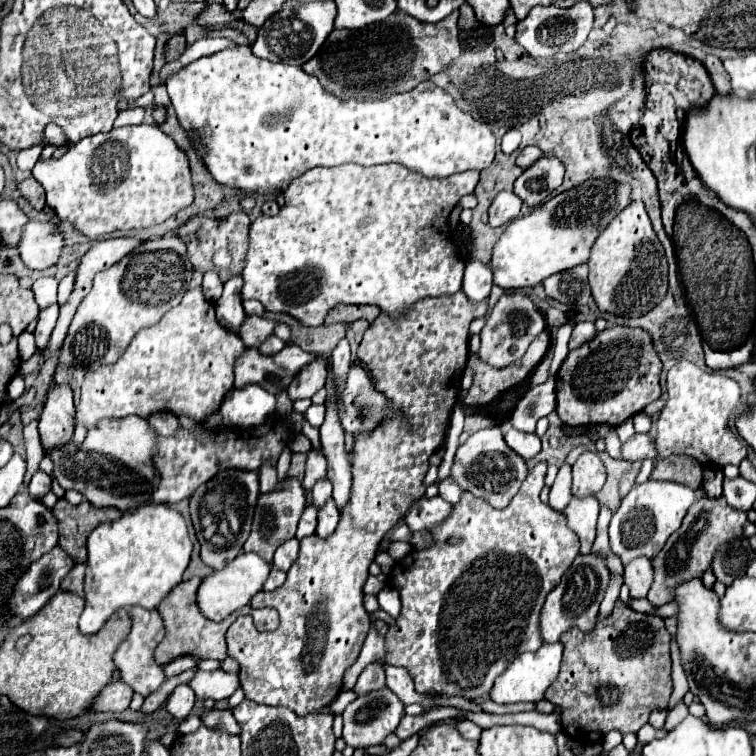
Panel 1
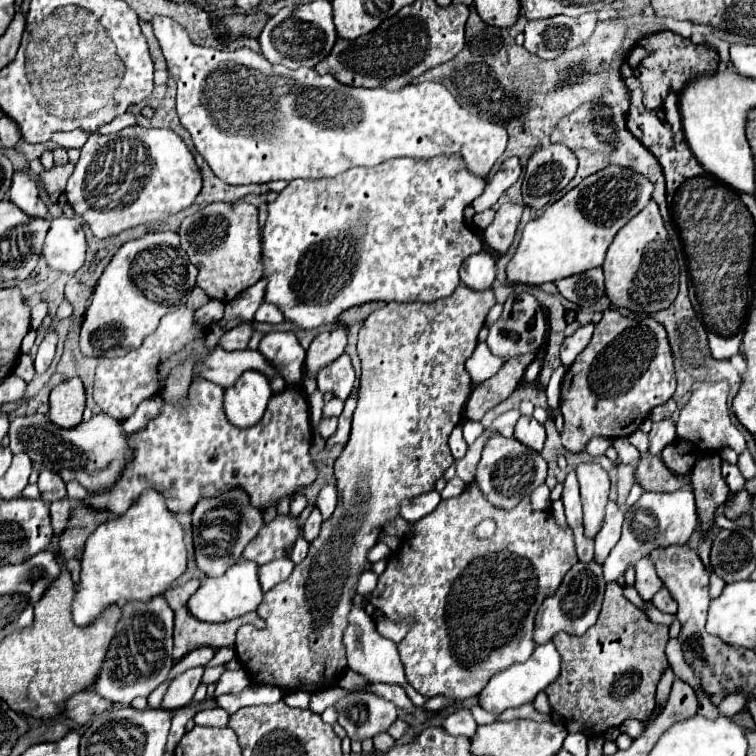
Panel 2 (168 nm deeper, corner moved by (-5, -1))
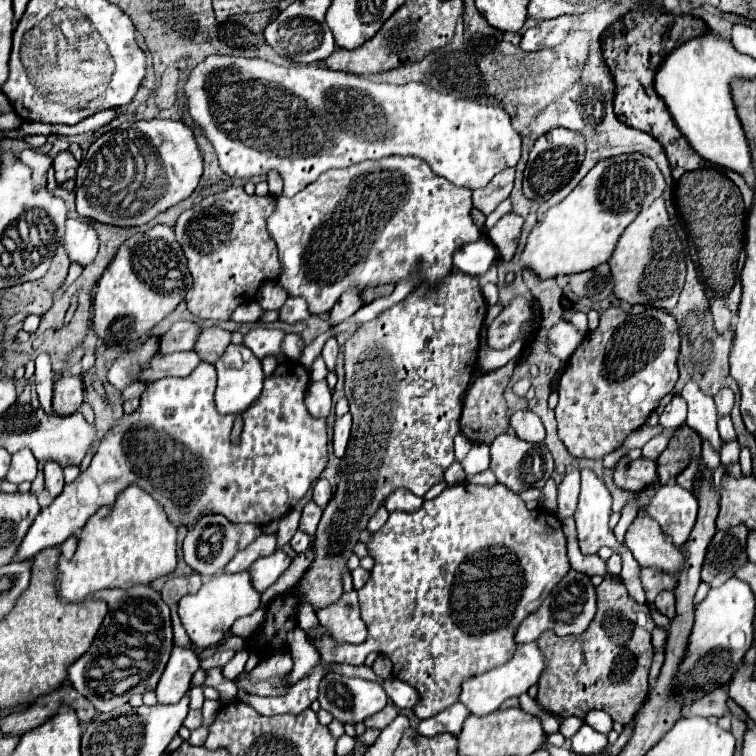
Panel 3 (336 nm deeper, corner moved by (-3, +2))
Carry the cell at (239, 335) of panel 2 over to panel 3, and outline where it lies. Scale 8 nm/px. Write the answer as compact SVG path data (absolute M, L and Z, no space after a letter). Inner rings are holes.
M205 328L195 344L195 350L201 352L201 356L205 356L205 362L215 364L229 344L231 344L231 332L221 328Z

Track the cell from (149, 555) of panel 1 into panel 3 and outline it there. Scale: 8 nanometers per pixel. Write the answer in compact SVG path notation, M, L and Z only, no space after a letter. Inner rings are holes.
M129 486L117 496L113 508L101 508L79 532L73 558L61 568L59 596L63 602L77 604L105 588L131 588L151 584L167 576L177 566L177 532L167 520L163 506L139 486Z

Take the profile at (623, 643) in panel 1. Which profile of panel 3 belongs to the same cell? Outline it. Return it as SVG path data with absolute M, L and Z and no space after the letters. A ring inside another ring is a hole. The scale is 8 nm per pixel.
M603 580L597 586L597 614L589 628L581 636L557 636L553 630L547 630L539 636L537 644L545 652L545 676L539 680L537 702L551 714L559 714L559 718L585 718L591 710L605 710L613 722L627 724L633 720L639 704L645 700L649 690L649 668L653 662L653 618L647 614L647 624L641 622L641 608L629 598L623 584L615 584L611 580Z

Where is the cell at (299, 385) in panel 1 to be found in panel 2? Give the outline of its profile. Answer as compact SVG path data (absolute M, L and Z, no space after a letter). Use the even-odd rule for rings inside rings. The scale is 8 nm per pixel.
M337 321L335 329L319 333L313 339L311 347L307 349L307 359L305 359L307 375L315 377L317 371L323 365L329 365L331 361L335 361L345 351L345 347L347 347L347 325Z

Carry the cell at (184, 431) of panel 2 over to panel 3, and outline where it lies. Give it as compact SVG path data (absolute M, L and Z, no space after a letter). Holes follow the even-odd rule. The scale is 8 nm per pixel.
M287 360L279 364L275 372L265 378L265 392L261 400L249 408L243 416L243 432L239 442L231 442L233 416L221 416L215 408L215 370L205 362L185 378L161 378L155 380L141 396L141 406L133 414L125 414L101 440L89 468L73 484L65 484L61 496L41 510L41 516L31 524L17 556L13 560L33 558L37 552L49 546L61 546L71 534L83 530L85 522L103 506L113 506L117 496L129 484L137 484L147 490L167 512L173 526L193 526L199 516L217 512L233 522L251 522L257 526L269 524L275 516L281 518L289 512L313 486L327 466L327 428L323 420L309 416L305 408L305 392L309 388L309 372L297 362Z

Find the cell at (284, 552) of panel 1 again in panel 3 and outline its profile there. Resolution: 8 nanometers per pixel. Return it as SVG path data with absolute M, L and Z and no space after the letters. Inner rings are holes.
M297 530L289 544L291 544L291 548L293 548L297 554L301 554L301 552L305 552L305 550L309 548L309 544L311 544L311 536L305 534L305 532L301 532L301 530Z

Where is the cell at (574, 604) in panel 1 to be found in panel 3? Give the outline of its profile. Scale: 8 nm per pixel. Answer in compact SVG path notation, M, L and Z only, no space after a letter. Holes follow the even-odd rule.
M569 570L567 576L557 584L557 588L553 588L553 592L543 600L541 608L521 622L521 628L517 630L517 644L535 642L545 630L553 630L559 636L567 634L579 636L581 632L585 632L585 628L591 624L595 616L595 598L597 596L595 586L591 584L591 576L577 570Z

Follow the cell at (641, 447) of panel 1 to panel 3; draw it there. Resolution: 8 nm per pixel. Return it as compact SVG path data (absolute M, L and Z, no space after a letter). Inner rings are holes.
M675 396L663 410L663 414L659 416L659 426L663 430L677 430L685 424L687 418L687 408L685 408L685 400L681 400L681 396Z

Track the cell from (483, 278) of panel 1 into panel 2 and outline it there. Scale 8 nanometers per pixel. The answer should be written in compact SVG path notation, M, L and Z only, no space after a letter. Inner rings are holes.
M479 251L463 261L463 267L459 269L461 281L475 289L485 291L495 281L495 255L489 251Z

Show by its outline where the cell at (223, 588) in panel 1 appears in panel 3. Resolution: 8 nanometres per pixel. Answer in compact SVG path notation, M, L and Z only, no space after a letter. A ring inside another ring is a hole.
M247 570L243 572L235 572L235 574L227 574L227 572L219 572L213 574L207 582L203 582L203 586L199 588L197 594L189 594L183 596L179 602L179 618L189 634L189 638L193 640L193 646L201 648L209 648L211 644L219 644L227 638L231 624L245 616L255 612L261 604L261 594L253 588L251 584L251 576Z

